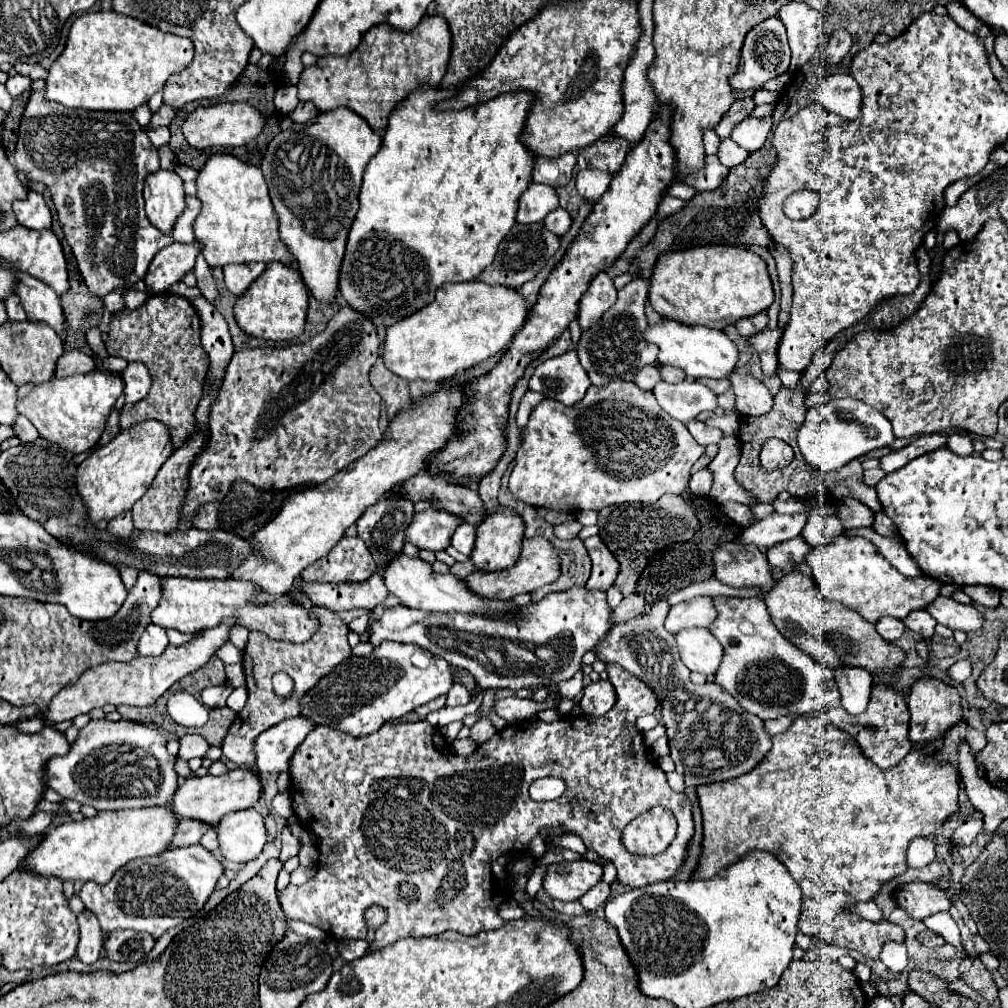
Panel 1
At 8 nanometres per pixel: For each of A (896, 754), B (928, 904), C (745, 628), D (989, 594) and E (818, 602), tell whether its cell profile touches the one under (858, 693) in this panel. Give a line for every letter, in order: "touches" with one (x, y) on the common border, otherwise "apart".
A: touches (859, 713)
B: apart
C: touches (836, 685)
D: apart
E: touches (855, 665)

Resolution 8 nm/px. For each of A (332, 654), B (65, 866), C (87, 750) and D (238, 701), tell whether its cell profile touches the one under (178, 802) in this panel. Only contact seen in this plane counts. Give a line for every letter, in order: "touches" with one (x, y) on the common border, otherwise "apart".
A: touches (247, 767)
B: touches (172, 811)
C: touches (174, 794)
D: apart

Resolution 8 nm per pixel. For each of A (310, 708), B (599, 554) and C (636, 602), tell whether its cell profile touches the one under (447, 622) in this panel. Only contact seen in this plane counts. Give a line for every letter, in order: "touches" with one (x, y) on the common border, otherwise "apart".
A: touches (420, 647)
B: touches (595, 589)
C: touches (610, 619)

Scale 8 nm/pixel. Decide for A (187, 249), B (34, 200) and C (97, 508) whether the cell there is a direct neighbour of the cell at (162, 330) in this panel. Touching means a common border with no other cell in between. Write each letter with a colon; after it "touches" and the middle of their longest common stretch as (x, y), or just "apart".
A: touches (159, 293)
B: apart
C: touches (157, 420)

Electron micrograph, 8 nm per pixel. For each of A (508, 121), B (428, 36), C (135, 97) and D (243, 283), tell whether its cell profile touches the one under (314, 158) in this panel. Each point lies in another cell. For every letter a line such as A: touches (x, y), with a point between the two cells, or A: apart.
A: touches (355, 215)
B: touches (357, 114)
C: apart
D: apart

